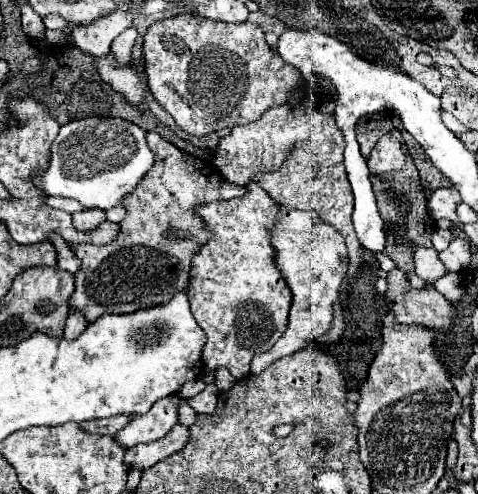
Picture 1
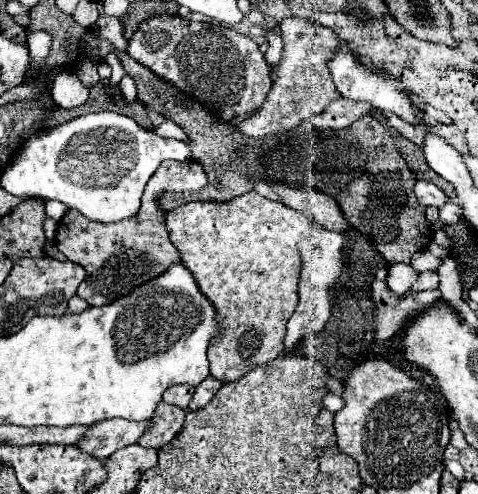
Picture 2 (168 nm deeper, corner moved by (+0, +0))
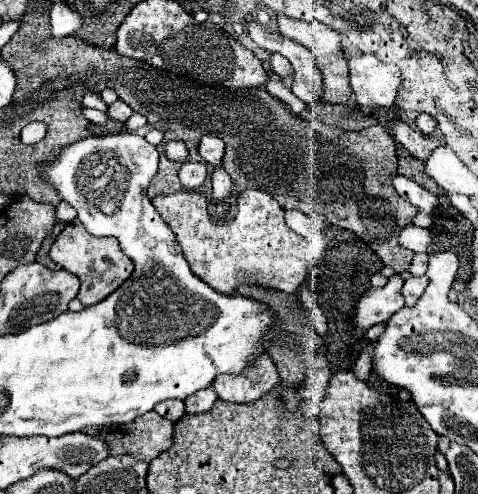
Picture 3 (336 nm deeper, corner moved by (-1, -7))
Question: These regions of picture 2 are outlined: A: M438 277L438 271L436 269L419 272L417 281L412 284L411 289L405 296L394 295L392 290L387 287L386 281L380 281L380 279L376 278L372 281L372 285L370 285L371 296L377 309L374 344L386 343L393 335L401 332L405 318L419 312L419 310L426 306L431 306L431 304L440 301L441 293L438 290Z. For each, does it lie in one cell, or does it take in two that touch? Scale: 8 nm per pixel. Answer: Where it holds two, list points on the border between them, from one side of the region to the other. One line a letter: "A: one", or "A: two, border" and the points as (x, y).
A: two, border (437, 290), (427, 289), (407, 294)

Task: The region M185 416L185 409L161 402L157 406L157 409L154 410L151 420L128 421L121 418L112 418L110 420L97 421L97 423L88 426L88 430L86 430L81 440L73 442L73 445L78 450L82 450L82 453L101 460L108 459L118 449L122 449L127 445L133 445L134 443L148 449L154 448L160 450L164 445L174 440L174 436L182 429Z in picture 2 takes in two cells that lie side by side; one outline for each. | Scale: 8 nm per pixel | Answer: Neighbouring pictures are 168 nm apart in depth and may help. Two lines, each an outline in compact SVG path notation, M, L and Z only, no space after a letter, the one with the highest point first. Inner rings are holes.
M165 402L159 403L151 417L151 422L153 422L151 429L147 429L147 432L138 438L137 444L148 449L160 450L174 440L174 436L182 429L185 416L185 409Z
M121 418L97 421L88 426L81 440L73 442L73 445L90 457L105 460L118 449L137 443L152 424L151 420L128 421Z

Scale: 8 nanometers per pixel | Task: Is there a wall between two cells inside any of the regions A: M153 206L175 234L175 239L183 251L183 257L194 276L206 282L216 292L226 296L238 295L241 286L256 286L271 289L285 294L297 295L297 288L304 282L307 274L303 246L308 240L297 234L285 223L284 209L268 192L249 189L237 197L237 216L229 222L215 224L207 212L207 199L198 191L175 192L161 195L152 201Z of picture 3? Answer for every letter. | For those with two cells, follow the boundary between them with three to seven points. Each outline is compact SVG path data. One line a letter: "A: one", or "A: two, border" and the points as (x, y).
A: one

